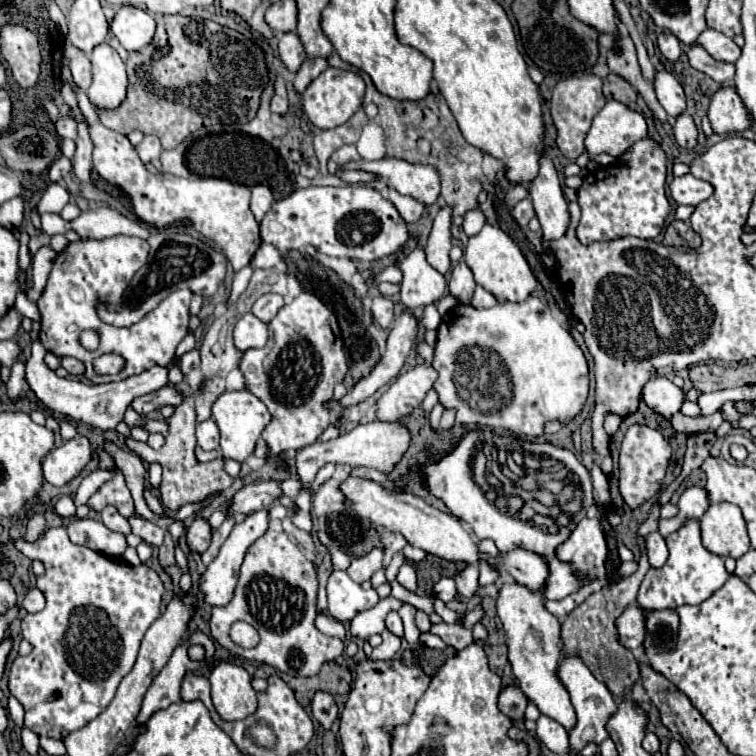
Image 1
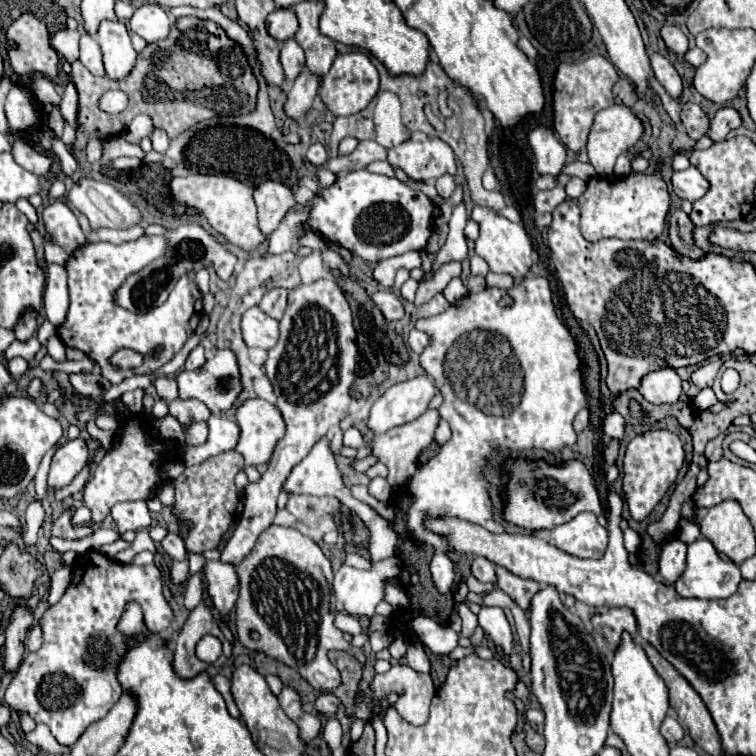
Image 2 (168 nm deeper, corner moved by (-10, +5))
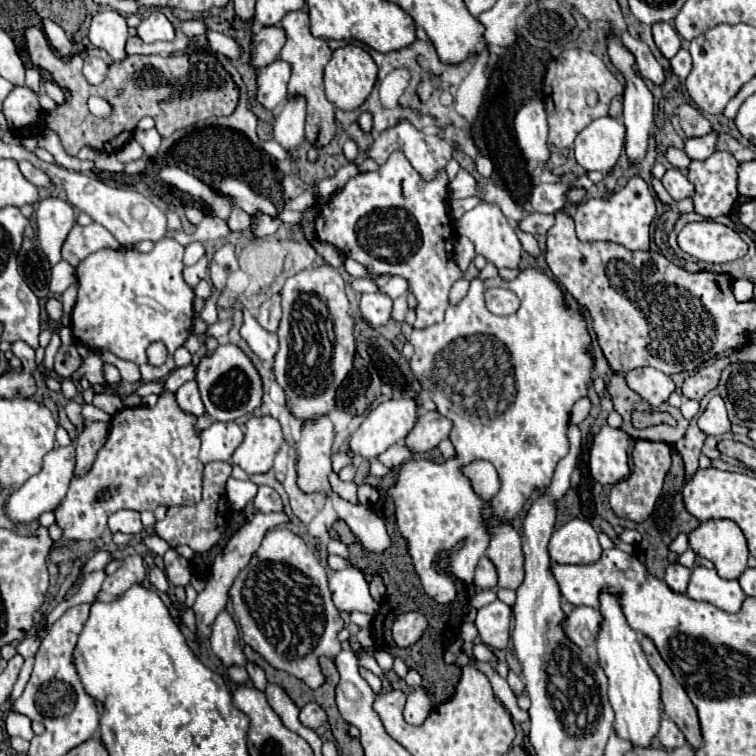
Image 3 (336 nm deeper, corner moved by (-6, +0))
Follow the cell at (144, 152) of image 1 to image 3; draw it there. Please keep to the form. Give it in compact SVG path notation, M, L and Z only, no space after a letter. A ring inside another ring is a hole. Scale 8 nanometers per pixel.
M138 129L138 131L134 133L134 139L142 145L142 149L146 151L148 157L154 157L156 151L158 151L158 147L160 147L160 139L162 139L162 137L158 135L156 129L148 129L148 131Z

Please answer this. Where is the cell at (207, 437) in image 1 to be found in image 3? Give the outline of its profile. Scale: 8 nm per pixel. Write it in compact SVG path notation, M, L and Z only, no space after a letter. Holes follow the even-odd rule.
M228 421L228 423L212 423L206 431L202 431L202 447L200 447L200 461L228 461L234 453L234 449L242 443L244 433L242 429Z

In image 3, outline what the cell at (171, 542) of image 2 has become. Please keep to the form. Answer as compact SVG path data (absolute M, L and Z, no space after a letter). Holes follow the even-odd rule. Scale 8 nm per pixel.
M168 549L166 555L164 555L164 571L166 571L166 577L172 585L186 587L192 579L188 561L184 557L180 557L174 549Z

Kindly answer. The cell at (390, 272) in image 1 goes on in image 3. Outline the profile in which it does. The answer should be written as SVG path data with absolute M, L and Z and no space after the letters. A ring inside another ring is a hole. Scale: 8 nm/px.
M402 295L402 297L398 297L398 299L394 299L394 309L392 309L392 319L394 321L404 321L404 317L406 317L406 311L408 311L408 303L406 303L406 295Z

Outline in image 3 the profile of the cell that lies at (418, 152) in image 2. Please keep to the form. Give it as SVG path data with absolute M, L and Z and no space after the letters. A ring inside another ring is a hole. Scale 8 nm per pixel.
M406 119L398 121L394 127L388 127L386 131L378 133L376 139L374 139L374 143L372 143L372 147L370 147L370 151L368 151L368 157L374 159L378 165L382 165L382 163L388 159L388 155L390 155L392 151L396 151L396 149L404 151L406 157L408 157L408 161L412 163L412 167L414 167L420 175L426 175L426 177L430 177L430 179L434 179L436 173L438 173L442 167L446 167L446 163L452 159L452 145L450 145L448 141L444 141L444 139L440 139L440 137L436 137L436 135L426 135L426 133L422 133L418 127L414 127L414 125L412 125L410 121L406 121Z

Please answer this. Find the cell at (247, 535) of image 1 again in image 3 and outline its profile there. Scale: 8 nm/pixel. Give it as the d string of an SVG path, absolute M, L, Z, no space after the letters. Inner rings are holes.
M222 611L214 625L212 625L212 635L210 635L210 643L212 643L212 651L220 657L220 661L226 667L246 667L246 657L240 645L240 637L238 637L238 629L236 623L232 621L232 617Z

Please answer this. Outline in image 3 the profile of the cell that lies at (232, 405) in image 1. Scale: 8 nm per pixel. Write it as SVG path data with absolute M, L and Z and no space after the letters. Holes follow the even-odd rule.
M252 417L246 423L244 441L232 455L232 463L240 465L248 475L266 473L272 469L282 443L282 427L274 417Z

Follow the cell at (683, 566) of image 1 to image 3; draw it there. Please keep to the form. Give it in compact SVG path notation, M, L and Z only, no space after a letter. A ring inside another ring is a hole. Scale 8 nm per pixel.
M700 565L692 569L692 579L686 595L696 601L712 603L714 607L728 613L738 613L746 599L738 581L722 579L716 569L706 569Z

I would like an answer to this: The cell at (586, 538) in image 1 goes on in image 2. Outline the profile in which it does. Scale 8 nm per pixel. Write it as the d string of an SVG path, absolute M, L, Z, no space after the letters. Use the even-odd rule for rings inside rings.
M582 512L568 524L556 526L550 544L576 558L600 558L608 546L608 530L598 524L596 514Z

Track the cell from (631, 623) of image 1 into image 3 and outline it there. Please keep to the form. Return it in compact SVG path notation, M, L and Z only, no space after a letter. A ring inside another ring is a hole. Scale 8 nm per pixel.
M574 607L574 611L568 613L564 619L564 635L574 645L588 651L596 643L596 633L600 629L600 621L602 621L602 615L598 609Z

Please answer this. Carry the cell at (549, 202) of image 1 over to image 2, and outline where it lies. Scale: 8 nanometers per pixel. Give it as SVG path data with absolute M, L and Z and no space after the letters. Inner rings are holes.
M538 126L530 130L528 140L530 140L532 152L538 162L538 174L540 176L546 176L546 174L560 176L564 162L566 162L566 148L554 138L554 134L548 128Z

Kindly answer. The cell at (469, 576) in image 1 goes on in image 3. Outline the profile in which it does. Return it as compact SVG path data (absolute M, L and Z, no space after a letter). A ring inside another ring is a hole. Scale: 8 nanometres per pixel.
M482 557L478 567L476 567L476 577L474 577L474 585L480 589L494 589L498 583L498 573L496 567L492 565L492 561L488 561L488 557Z

